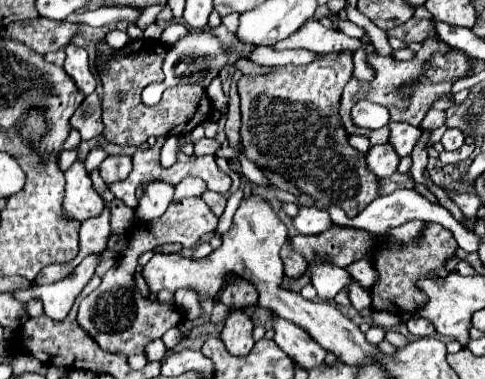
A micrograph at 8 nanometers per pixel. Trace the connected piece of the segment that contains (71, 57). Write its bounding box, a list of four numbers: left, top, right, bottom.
[64,45,96,95]

